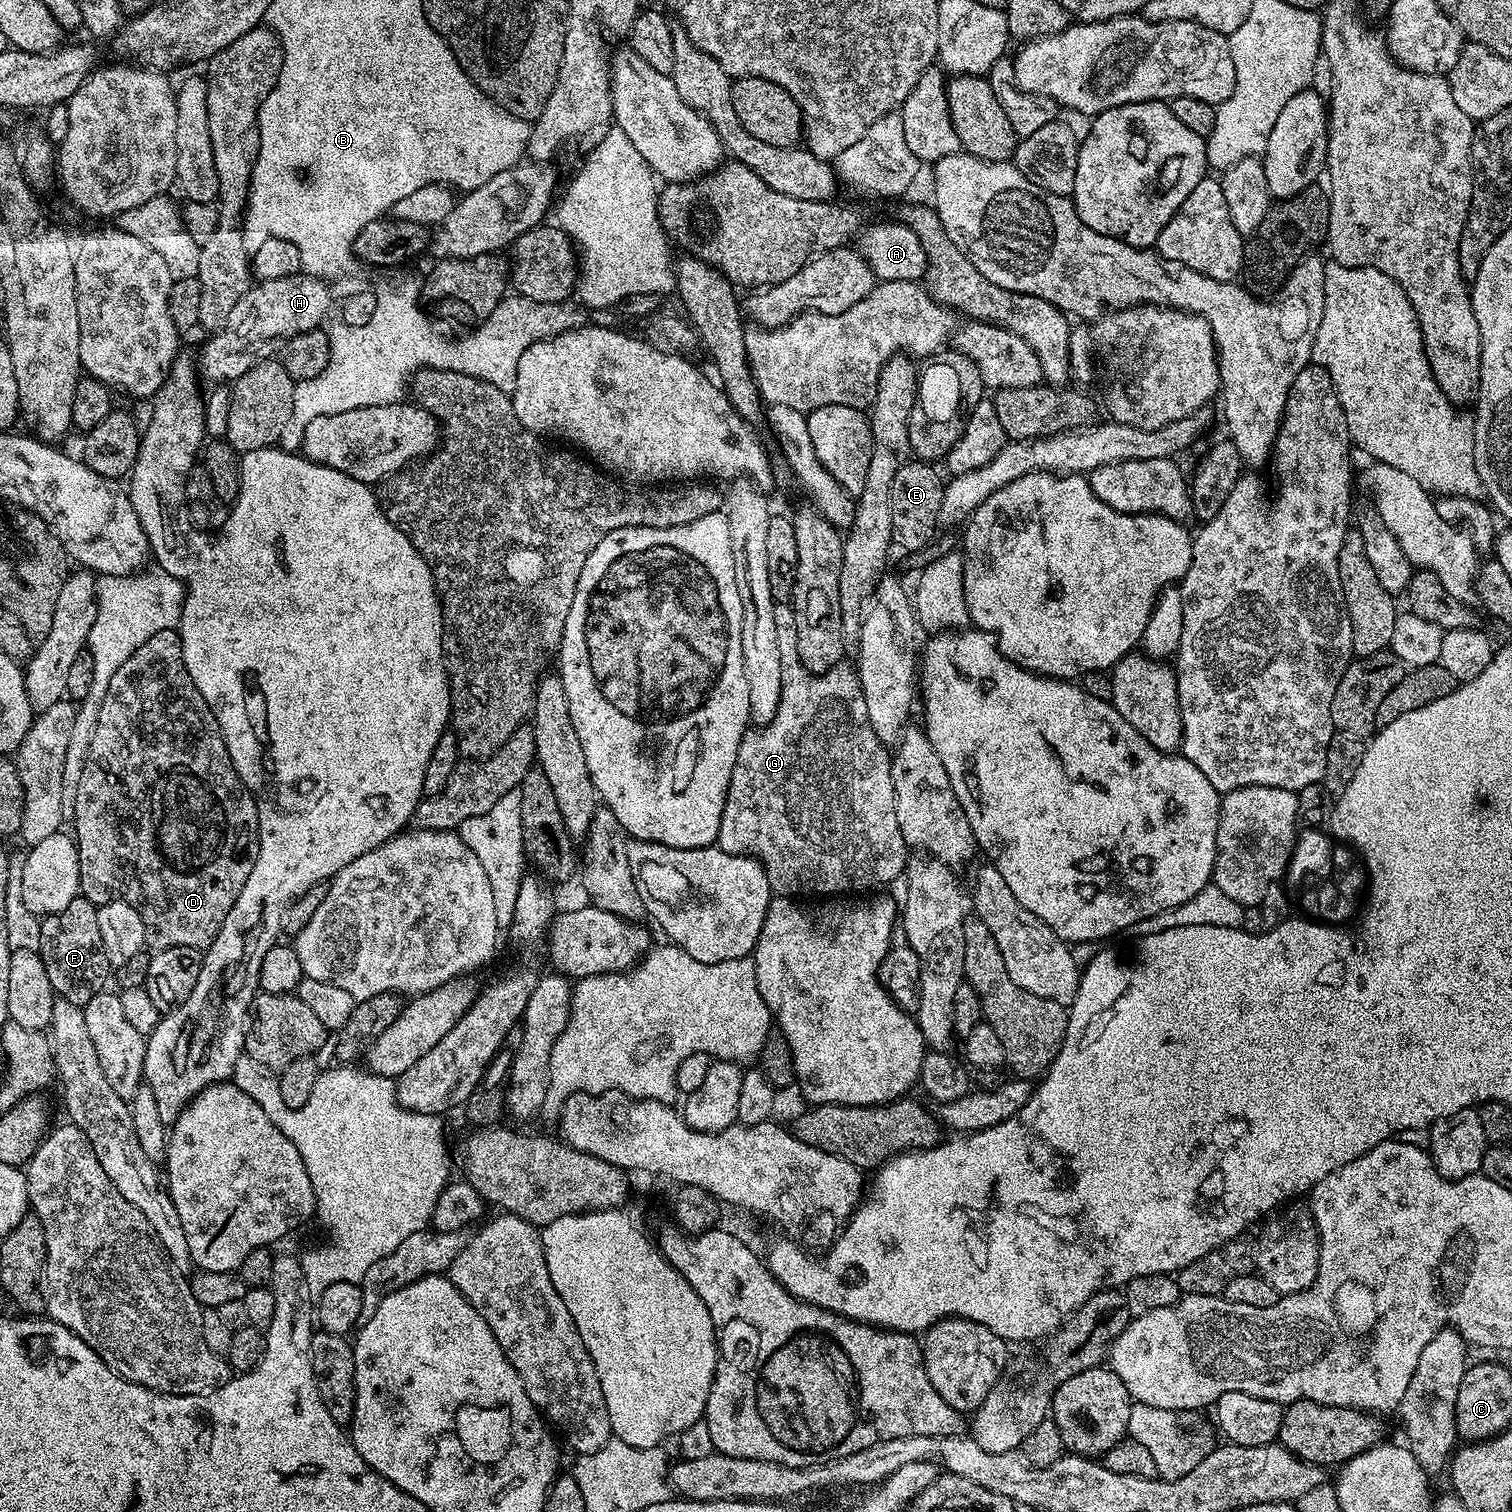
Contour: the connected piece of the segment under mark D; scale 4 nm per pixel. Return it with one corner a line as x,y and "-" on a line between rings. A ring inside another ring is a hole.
176,628
158,630
158,634
146,638
146,642
142,642
142,646
138,646
138,650
134,650
130,658
126,658
126,662
122,663
110,679
110,688
102,701
94,738
91,739
89,753
86,754
81,782
78,784
76,797
73,798
70,820
76,823
74,839
78,850
81,896
97,906
109,904
111,900
121,900
134,906
134,910
138,910
138,918
142,918
145,945
158,952
174,946
207,950
214,942
214,938
218,938
218,930
222,930
222,922
226,922
230,906
238,902
238,894
242,894
242,886
246,886
246,878
250,878
250,870
254,870
254,862
258,858
260,845
258,810
256,799
252,797
252,793
234,770
232,759
226,750
226,742
222,738
220,727
206,698
198,694
198,686
194,686
186,670
182,642

